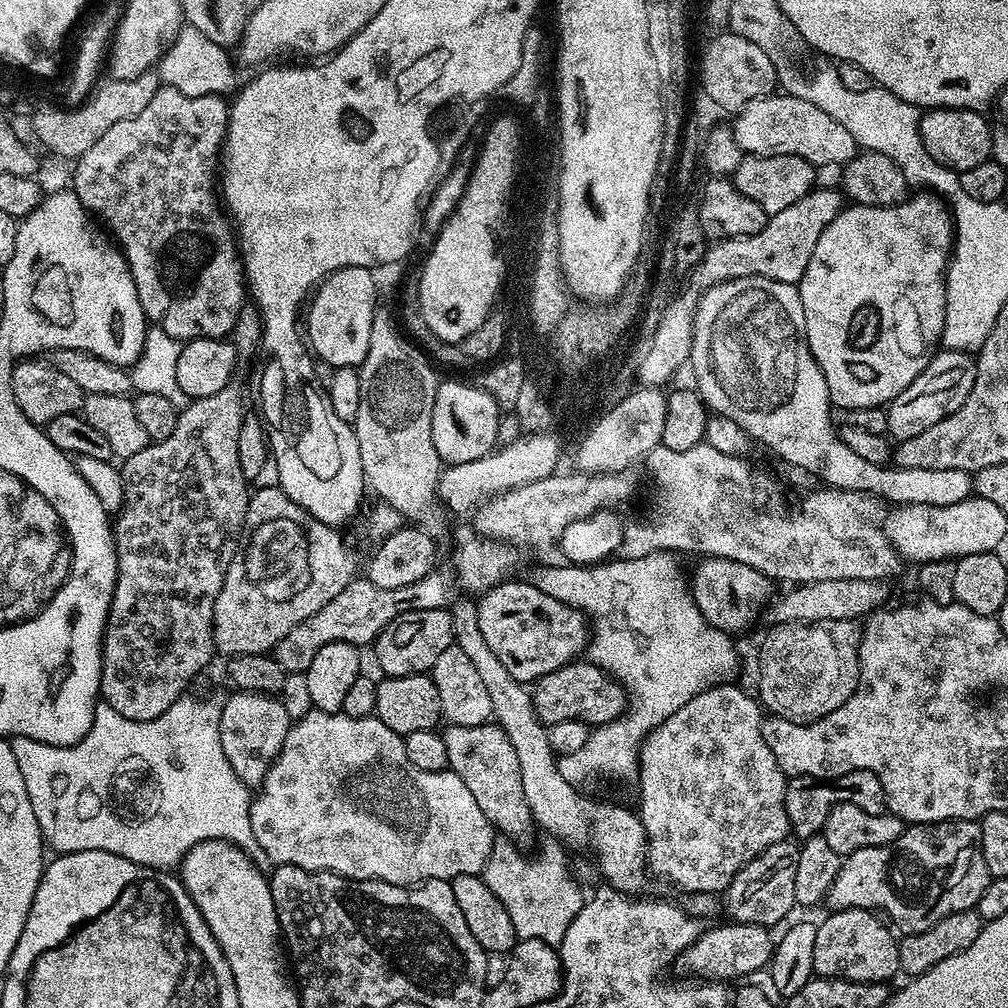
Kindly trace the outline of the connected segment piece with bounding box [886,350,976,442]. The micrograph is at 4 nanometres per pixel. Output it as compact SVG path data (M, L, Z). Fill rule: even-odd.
M937 351L929 359L927 366L920 371L918 378L914 378L914 382L910 382L910 386L906 386L906 390L902 390L902 394L895 396L892 403L887 405L887 435L893 441L899 442L914 438L914 434L922 434L922 430L930 430L934 422L942 422L942 418L960 409L975 381L976 362L969 353Z

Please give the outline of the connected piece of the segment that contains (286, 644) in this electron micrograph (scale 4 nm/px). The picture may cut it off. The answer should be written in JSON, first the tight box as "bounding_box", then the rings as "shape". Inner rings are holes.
{"bounding_box":[274,570,453,672],"shape":[[[440,570],[426,574],[418,582],[410,586],[398,586],[398,590],[385,590],[383,586],[374,586],[366,578],[353,578],[342,590],[342,594],[334,594],[322,610],[310,614],[294,630],[290,630],[284,638],[278,641],[274,655],[285,672],[307,672],[310,662],[314,662],[314,654],[322,650],[322,646],[330,646],[330,642],[346,642],[357,646],[368,646],[375,641],[376,636],[394,618],[414,610],[434,610],[435,608],[448,608],[453,599],[448,584]]]}

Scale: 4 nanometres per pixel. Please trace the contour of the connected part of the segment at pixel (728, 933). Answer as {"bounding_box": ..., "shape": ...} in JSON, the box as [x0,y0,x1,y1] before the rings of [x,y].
{"bounding_box":[678,922,774,982],"shape":[[[727,922],[728,924],[720,924],[717,928],[701,931],[700,937],[688,947],[684,953],[681,953],[678,968],[685,972],[685,977],[699,978],[704,982],[729,982],[735,976],[748,976],[751,972],[767,969],[772,962],[772,950],[774,947],[774,936],[769,929],[764,928],[760,924],[737,924],[735,922]]]}

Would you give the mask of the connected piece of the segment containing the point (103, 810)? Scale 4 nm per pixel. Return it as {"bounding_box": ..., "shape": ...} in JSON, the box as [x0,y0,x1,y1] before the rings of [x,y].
{"bounding_box":[10,694,270,870],"shape":[[[185,694],[174,702],[174,706],[170,706],[170,710],[166,710],[166,714],[162,714],[153,720],[122,718],[122,714],[118,714],[118,710],[100,702],[97,703],[96,710],[92,713],[90,730],[77,744],[59,748],[42,742],[34,742],[34,738],[11,737],[10,743],[14,750],[14,758],[18,758],[18,770],[22,770],[22,778],[26,782],[26,794],[30,794],[30,806],[34,806],[34,818],[38,818],[38,826],[40,827],[40,833],[44,836],[45,845],[51,851],[53,848],[53,853],[56,854],[102,850],[110,854],[118,854],[130,862],[141,864],[147,868],[172,870],[179,865],[190,849],[196,844],[201,844],[203,840],[228,840],[231,844],[237,844],[243,852],[247,852],[248,857],[261,870],[267,869],[270,861],[267,854],[262,850],[262,846],[258,846],[258,842],[254,838],[254,830],[250,826],[250,814],[248,813],[249,789],[245,788],[244,783],[236,777],[226,754],[222,750],[218,726],[222,718],[224,702],[225,697],[223,695],[212,696],[209,700],[195,700],[192,694]]]}

